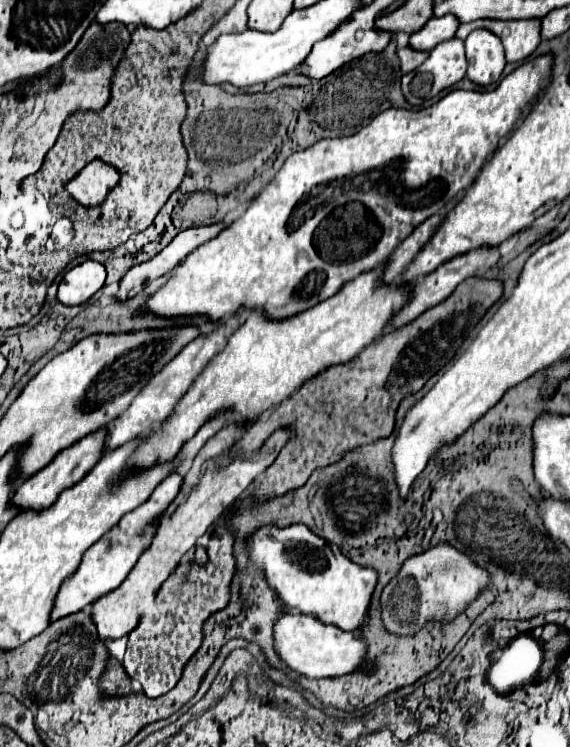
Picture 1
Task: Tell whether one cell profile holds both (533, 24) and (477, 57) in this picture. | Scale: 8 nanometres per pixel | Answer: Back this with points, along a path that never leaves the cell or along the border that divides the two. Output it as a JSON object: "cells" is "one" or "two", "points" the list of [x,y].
{"cells":"two","points":[[465,41],[474,30],[480,28],[491,30],[500,38],[504,45],[507,63]]}

